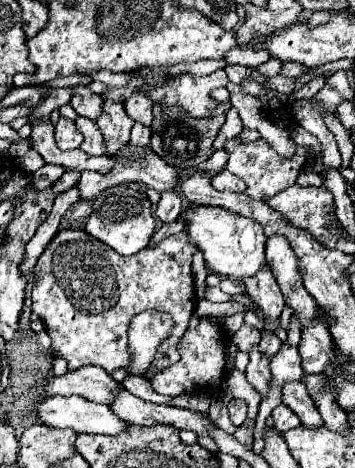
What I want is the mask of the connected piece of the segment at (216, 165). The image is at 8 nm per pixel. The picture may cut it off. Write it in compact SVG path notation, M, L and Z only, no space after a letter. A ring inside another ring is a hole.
M225 149L217 150L206 162L203 162L201 165L197 166L196 169L192 171L192 173L194 173L196 170L207 171L208 173L217 173L225 168L228 158L229 155Z

